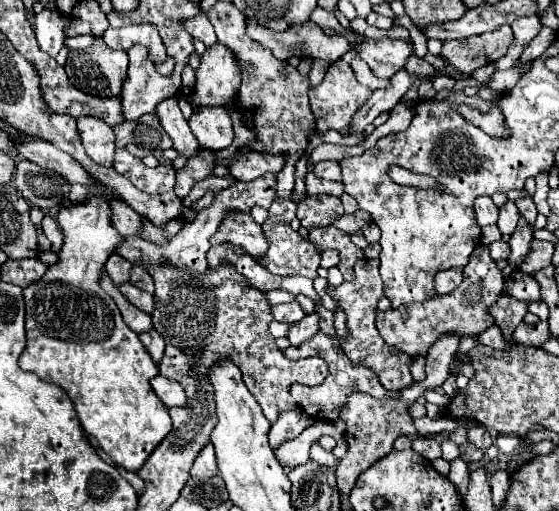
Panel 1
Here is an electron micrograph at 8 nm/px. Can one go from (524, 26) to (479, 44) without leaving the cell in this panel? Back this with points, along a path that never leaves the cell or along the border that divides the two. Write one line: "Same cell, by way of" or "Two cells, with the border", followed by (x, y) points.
Two cells, with the border (494, 64), (494, 62), (502, 59), (508, 53), (510, 45), (514, 42), (514, 33), (510, 24)

